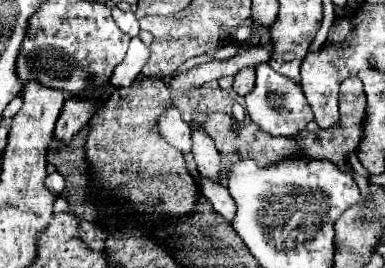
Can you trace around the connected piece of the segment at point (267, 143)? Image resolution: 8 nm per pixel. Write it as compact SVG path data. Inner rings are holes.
M351 77L345 79L341 83L341 91L339 91L339 111L341 111L341 121L339 127L335 129L317 129L317 131L301 131L295 137L271 137L265 131L261 131L255 123L237 127L235 121L225 115L225 113L193 113L193 119L189 121L191 127L201 127L217 145L217 151L223 155L229 155L233 151L237 151L241 155L241 159L253 159L257 161L259 167L271 165L271 163L279 163L283 159L291 159L291 157L305 157L305 159L327 159L331 163L335 163L341 171L351 173L351 167L347 167L349 161L349 153L353 149L357 149L359 137L361 137L361 125L365 119L365 91L363 91L363 83L359 83L359 79Z

